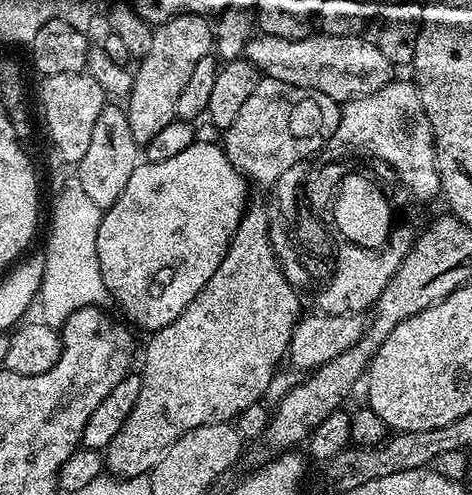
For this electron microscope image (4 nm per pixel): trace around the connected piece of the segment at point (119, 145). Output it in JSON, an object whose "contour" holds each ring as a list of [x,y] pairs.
{"contour":[[[105,104],[98,115],[98,123],[94,123],[94,135],[90,135],[90,147],[86,147],[86,155],[75,166],[75,176],[86,190],[86,196],[98,203],[101,211],[107,211],[126,191],[126,183],[130,183],[130,175],[134,175],[138,164],[138,146],[130,135],[127,112],[119,104]]]}

